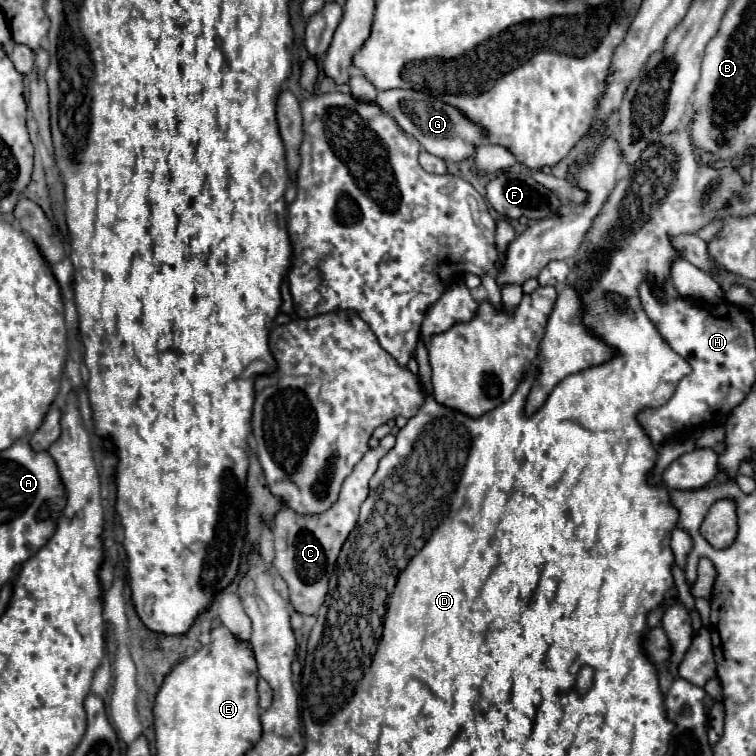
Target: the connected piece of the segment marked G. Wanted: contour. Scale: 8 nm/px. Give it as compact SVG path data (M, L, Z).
M388 89L388 91L378 91L376 103L390 113L396 123L412 137L418 139L418 143L432 155L444 159L444 161L464 161L470 159L476 149L488 139L486 131L464 117L464 113L428 93L422 91L412 91L412 89Z

